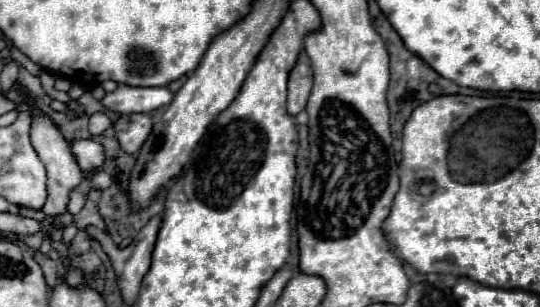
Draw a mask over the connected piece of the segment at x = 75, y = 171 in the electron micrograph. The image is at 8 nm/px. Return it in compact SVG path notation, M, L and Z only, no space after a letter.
M46 114L32 116L30 140L32 140L32 146L34 146L36 154L40 156L42 164L46 166L46 172L48 172L48 198L46 198L46 204L42 206L42 212L48 214L48 216L60 216L62 212L66 212L70 190L74 190L82 182L84 174L76 164L76 158L74 158L74 154L70 150L68 140L62 136L58 126Z

